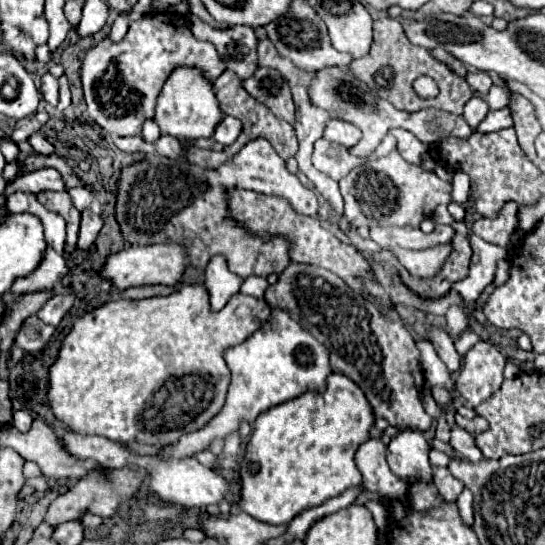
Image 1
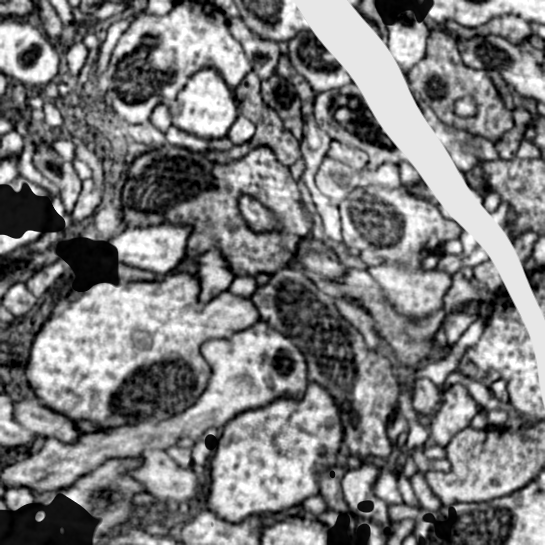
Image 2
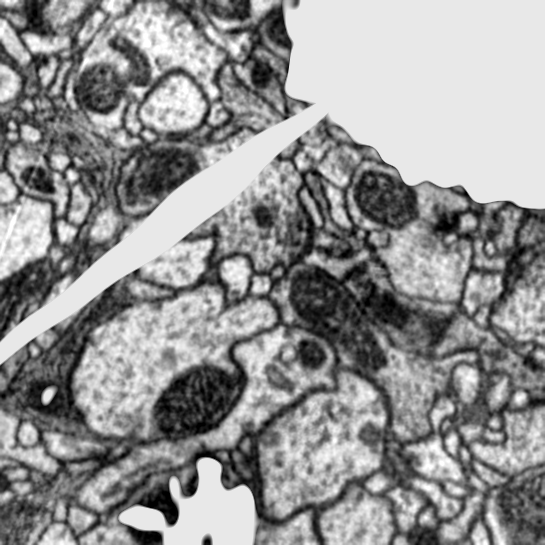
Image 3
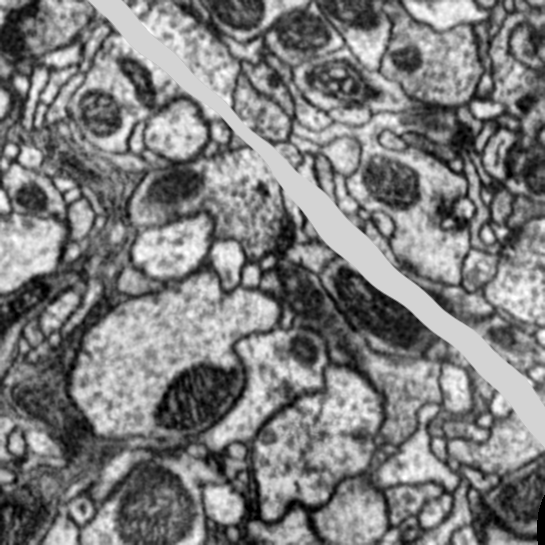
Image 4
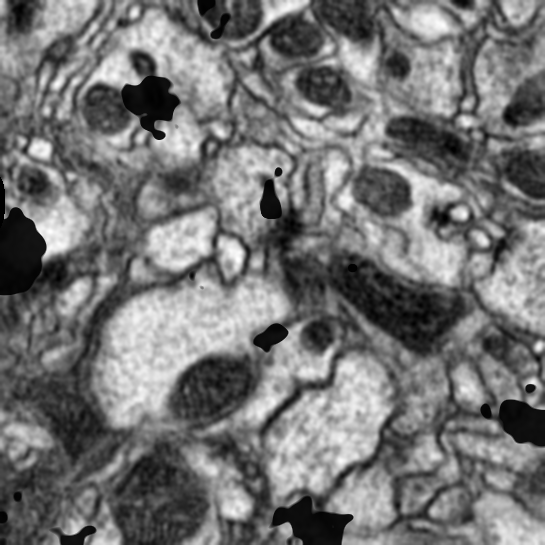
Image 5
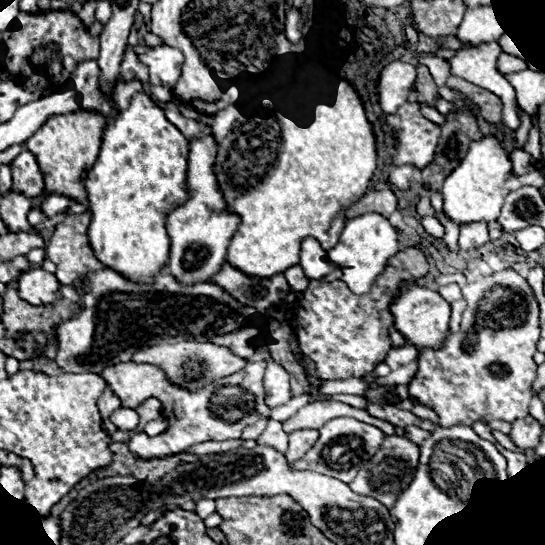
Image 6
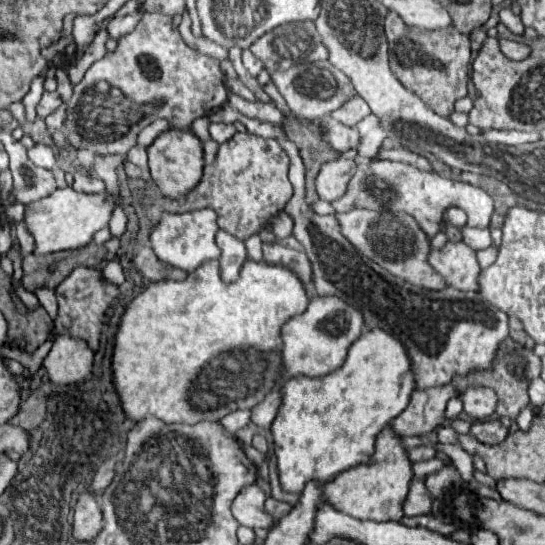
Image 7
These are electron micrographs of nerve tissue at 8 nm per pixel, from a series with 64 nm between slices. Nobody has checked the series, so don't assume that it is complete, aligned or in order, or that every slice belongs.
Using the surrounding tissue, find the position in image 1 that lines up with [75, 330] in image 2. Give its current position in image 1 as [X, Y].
[97, 353]

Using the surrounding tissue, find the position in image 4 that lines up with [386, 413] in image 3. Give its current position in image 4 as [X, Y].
[373, 413]

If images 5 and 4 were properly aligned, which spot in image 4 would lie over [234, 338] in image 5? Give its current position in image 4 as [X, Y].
[229, 343]

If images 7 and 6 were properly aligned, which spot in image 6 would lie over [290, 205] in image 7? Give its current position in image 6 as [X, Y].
[297, 338]

